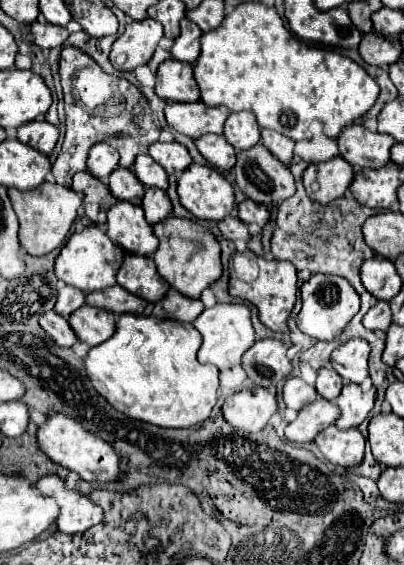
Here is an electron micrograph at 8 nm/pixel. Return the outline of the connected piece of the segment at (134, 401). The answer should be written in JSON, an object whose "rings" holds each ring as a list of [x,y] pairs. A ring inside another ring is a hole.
{"rings":[[[124,314],[116,322],[114,336],[104,344],[90,348],[86,358],[86,374],[94,390],[118,412],[162,428],[190,428],[204,422],[218,400],[218,368],[204,366],[196,360],[200,342],[200,334],[192,324],[160,320],[144,314]]]}

